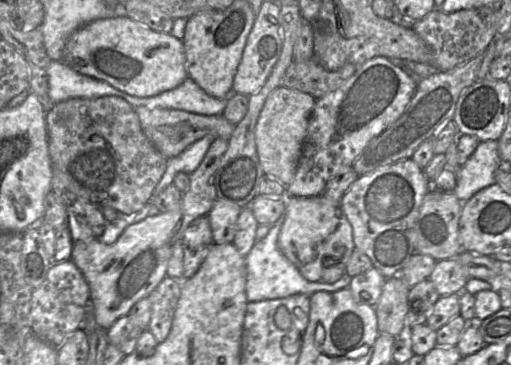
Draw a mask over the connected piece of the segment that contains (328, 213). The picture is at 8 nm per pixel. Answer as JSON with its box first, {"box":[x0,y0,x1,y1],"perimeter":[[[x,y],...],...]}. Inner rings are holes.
{"box":[277,196,355,282],"perimeter":[[[285,196],[284,222],[277,245],[301,275],[311,282],[322,279],[324,257],[334,257],[345,265],[355,249],[352,226],[341,208],[340,201],[324,196]]]}

